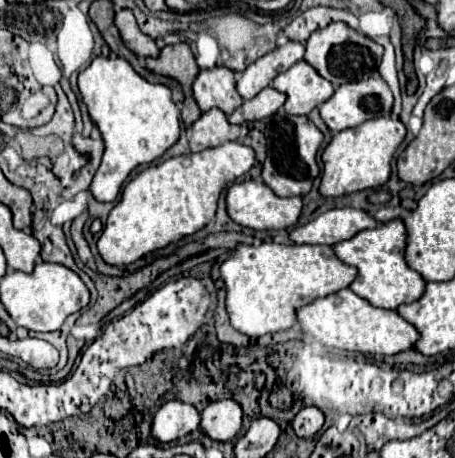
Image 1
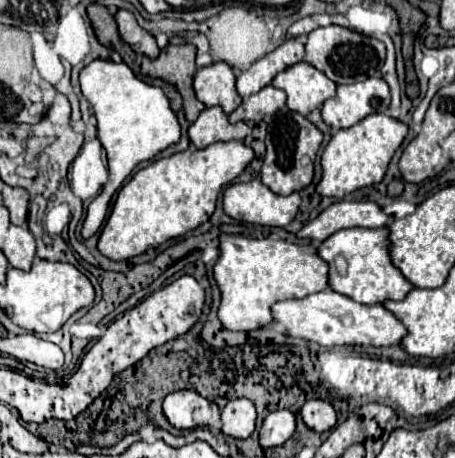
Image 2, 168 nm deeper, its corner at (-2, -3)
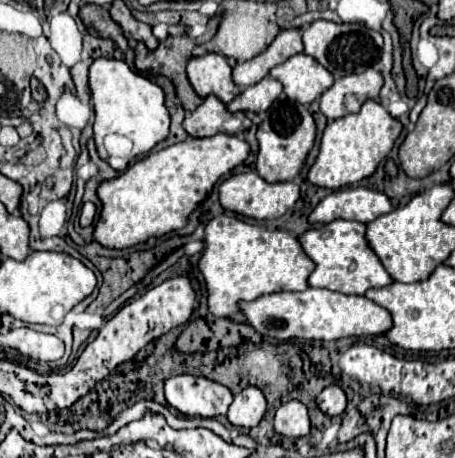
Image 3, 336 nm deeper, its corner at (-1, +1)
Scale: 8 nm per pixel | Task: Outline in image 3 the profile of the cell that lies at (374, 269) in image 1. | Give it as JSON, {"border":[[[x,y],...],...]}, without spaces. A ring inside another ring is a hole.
{"border":[[[338,219],[306,231],[300,237],[300,243],[306,255],[316,263],[314,273],[308,279],[310,287],[324,287],[344,295],[364,295],[372,287],[388,287],[394,283],[372,247],[368,245],[364,223]]]}

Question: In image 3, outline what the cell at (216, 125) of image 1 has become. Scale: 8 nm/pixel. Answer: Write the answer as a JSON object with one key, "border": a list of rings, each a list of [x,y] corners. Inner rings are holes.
{"border":[[[210,95],[196,111],[188,113],[188,117],[184,119],[184,129],[192,137],[212,137],[216,133],[224,133],[224,119],[228,117],[238,117],[244,129],[252,125],[252,121],[244,113],[228,113],[226,105],[218,101],[218,97]]]}

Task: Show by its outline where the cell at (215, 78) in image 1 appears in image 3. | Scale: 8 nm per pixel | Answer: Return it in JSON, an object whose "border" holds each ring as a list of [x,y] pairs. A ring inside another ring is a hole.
{"border":[[[206,53],[202,57],[192,57],[188,61],[188,79],[200,97],[216,95],[222,103],[230,103],[240,87],[232,81],[232,69],[226,57],[218,53]]]}

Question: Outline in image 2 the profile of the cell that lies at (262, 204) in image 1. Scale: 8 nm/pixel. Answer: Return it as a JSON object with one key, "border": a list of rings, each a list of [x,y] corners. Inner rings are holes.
{"border":[[[253,179],[249,183],[233,183],[223,193],[223,209],[229,217],[251,223],[251,225],[267,225],[267,227],[285,227],[293,221],[297,209],[301,205],[299,193],[291,195],[277,195],[269,187],[265,187],[259,179]]]}

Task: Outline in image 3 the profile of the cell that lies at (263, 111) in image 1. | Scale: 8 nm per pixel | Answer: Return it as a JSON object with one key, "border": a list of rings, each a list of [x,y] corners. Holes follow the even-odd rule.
{"border":[[[264,77],[260,83],[250,85],[244,89],[244,93],[240,93],[238,97],[234,97],[226,107],[228,111],[236,113],[236,111],[266,111],[282,93],[282,85],[272,79],[272,77]]]}

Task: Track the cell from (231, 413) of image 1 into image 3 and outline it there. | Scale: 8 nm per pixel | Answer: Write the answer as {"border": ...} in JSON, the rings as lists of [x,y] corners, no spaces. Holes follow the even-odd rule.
{"border":[[[246,387],[242,393],[238,393],[228,409],[226,419],[240,429],[252,429],[256,427],[266,411],[266,399],[264,393],[258,387]]]}

